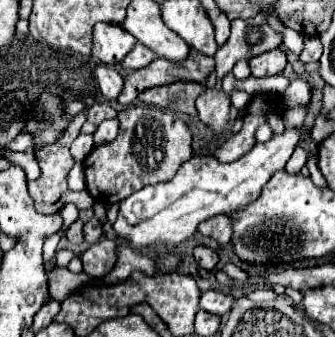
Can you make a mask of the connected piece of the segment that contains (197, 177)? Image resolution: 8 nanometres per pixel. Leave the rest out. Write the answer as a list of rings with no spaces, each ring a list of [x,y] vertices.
[[[307,123],[285,127],[281,135],[275,133],[267,143],[255,143],[249,153],[233,163],[219,163],[211,155],[191,157],[167,183],[147,185],[119,203],[119,215],[113,223],[117,237],[127,239],[127,243],[131,243],[135,249],[159,243],[165,243],[165,247],[175,247],[183,239],[191,237],[201,221],[243,209],[247,203],[259,197],[263,183],[267,183],[275,171],[285,167],[295,151],[295,145],[309,129],[311,127]]]

